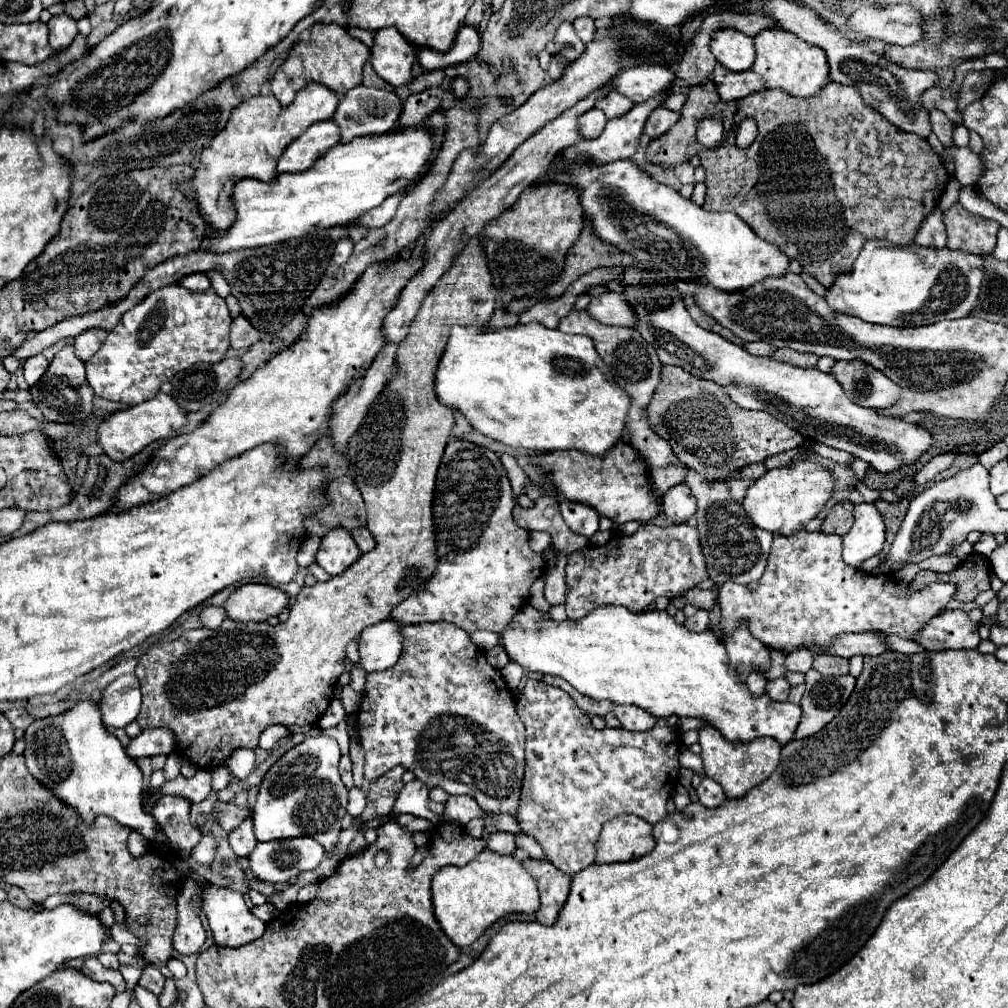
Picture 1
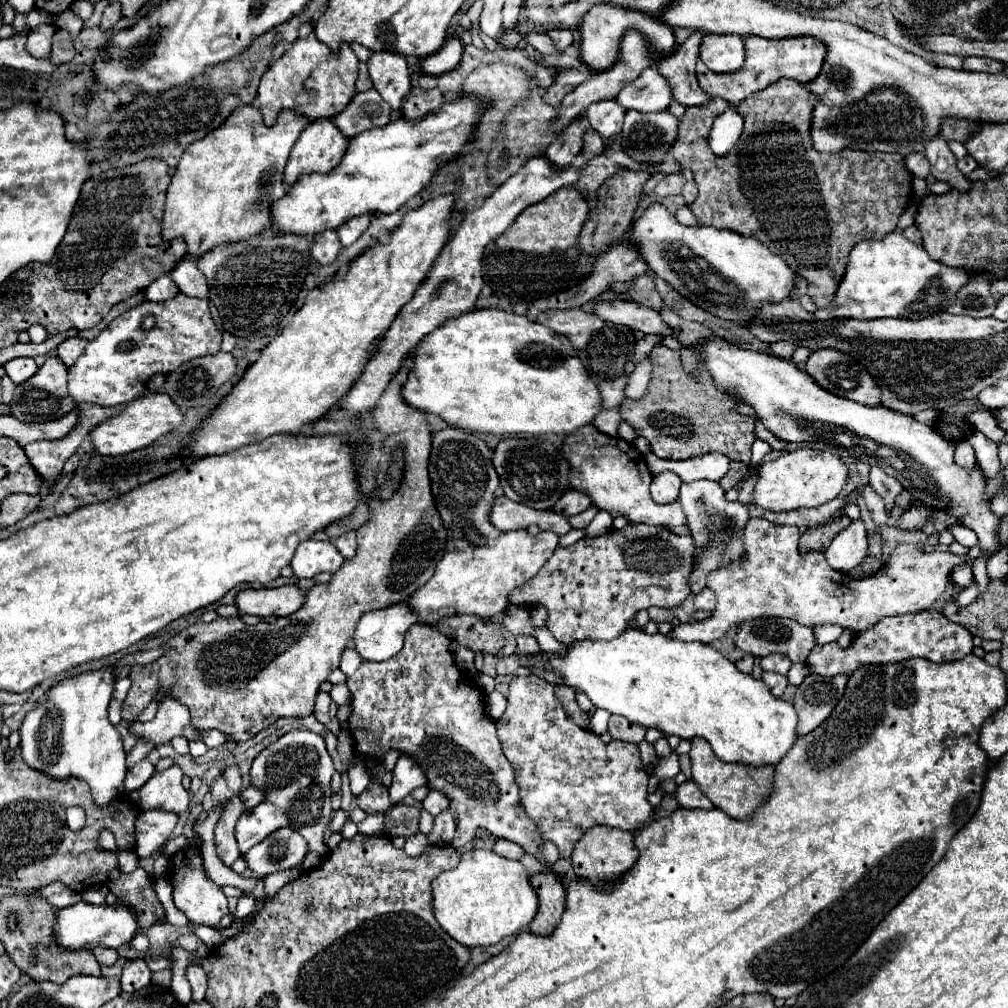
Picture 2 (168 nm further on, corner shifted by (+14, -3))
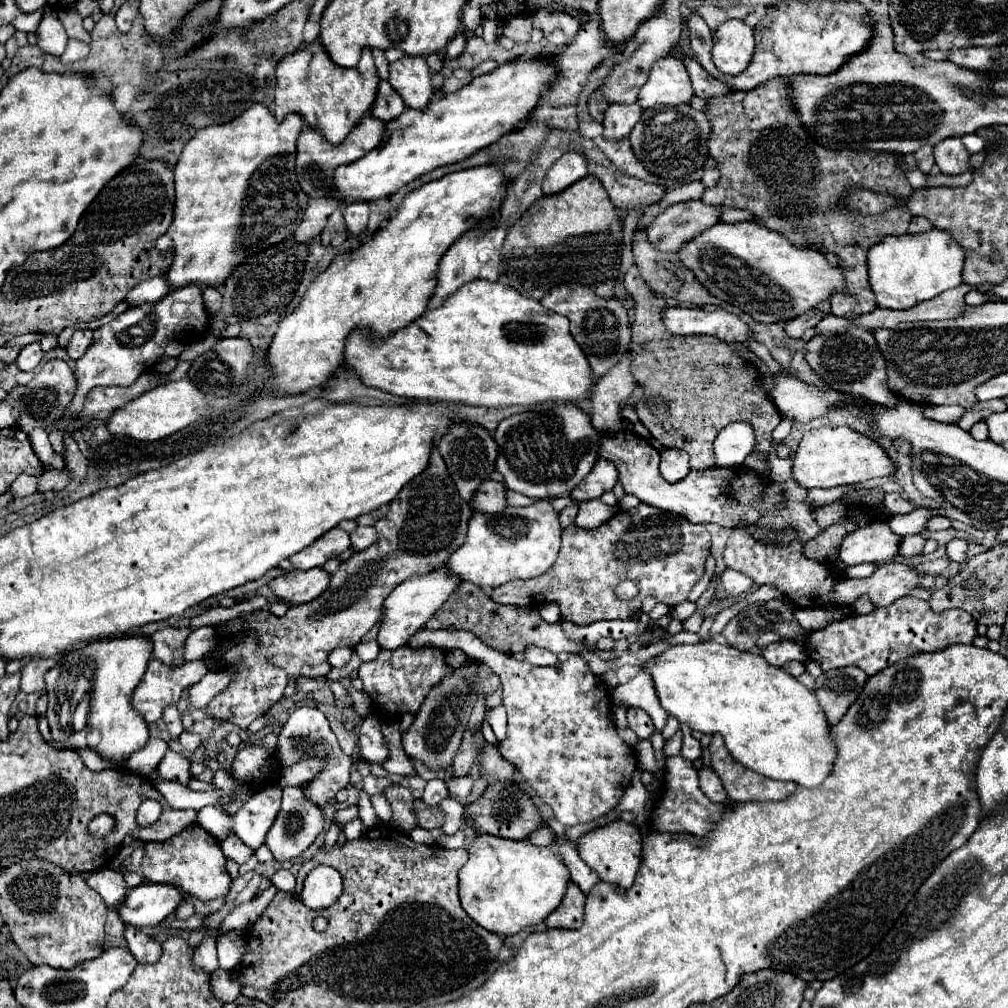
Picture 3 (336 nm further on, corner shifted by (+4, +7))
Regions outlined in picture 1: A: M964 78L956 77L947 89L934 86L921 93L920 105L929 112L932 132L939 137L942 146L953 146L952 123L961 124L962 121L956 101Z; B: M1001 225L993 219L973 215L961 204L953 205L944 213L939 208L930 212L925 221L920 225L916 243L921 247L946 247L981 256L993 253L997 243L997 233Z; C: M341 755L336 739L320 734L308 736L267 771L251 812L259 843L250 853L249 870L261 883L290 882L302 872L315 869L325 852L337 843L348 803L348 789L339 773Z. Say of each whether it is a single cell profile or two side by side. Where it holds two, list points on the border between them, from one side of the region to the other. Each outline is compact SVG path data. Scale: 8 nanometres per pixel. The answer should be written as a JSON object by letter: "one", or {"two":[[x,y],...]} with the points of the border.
{"A":{"two":[[928,111],[931,108],[939,108],[953,122]]},"B":{"two":[[943,213],[942,224],[946,232],[947,245]]},"C":{"two":[[259,842],[277,838],[311,836],[325,851]]}}

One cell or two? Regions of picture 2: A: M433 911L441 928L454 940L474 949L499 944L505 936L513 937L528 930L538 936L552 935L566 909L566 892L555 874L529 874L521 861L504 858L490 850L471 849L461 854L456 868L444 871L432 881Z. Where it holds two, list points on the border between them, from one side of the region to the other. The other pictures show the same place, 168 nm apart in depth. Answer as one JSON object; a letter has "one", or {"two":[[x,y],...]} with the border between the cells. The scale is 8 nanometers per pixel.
{"A":{"two":[[531,875],[529,882],[537,895],[538,907],[535,916],[528,924],[528,929]]}}

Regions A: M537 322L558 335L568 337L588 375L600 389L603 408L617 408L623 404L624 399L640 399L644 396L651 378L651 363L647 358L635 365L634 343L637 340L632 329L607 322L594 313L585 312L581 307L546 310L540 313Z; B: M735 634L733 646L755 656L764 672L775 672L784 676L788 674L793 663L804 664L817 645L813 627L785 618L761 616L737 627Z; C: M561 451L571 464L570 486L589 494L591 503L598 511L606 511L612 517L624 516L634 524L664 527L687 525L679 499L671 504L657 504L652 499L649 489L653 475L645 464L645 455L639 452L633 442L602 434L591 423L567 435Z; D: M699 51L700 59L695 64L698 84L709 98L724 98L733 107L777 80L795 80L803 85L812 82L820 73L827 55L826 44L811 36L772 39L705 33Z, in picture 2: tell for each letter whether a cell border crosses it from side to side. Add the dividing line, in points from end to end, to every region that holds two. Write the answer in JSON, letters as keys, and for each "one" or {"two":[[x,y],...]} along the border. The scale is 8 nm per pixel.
{"A":{"two":[[635,365],[627,376],[623,387],[625,398]]},"B":{"two":[[757,660],[767,653],[778,652],[783,653],[793,662]]},"C":"one","D":{"two":[[745,37],[743,62],[733,72],[717,73],[712,71],[700,58]]}}

